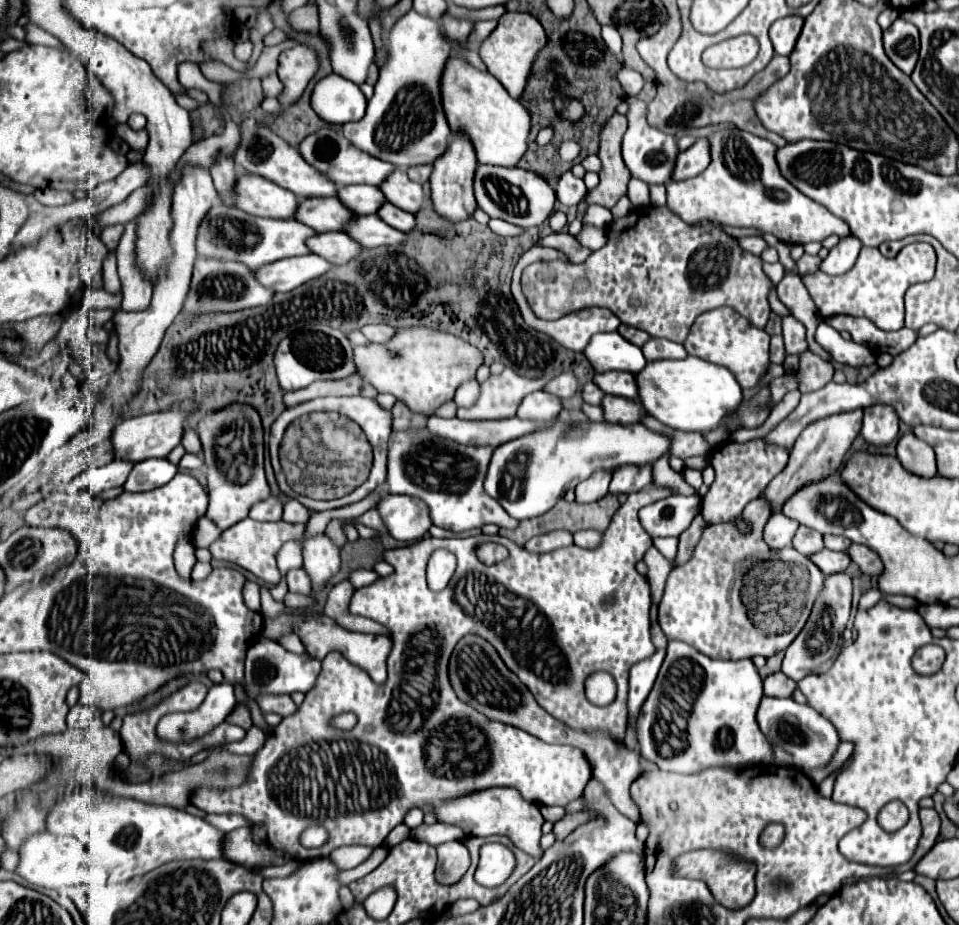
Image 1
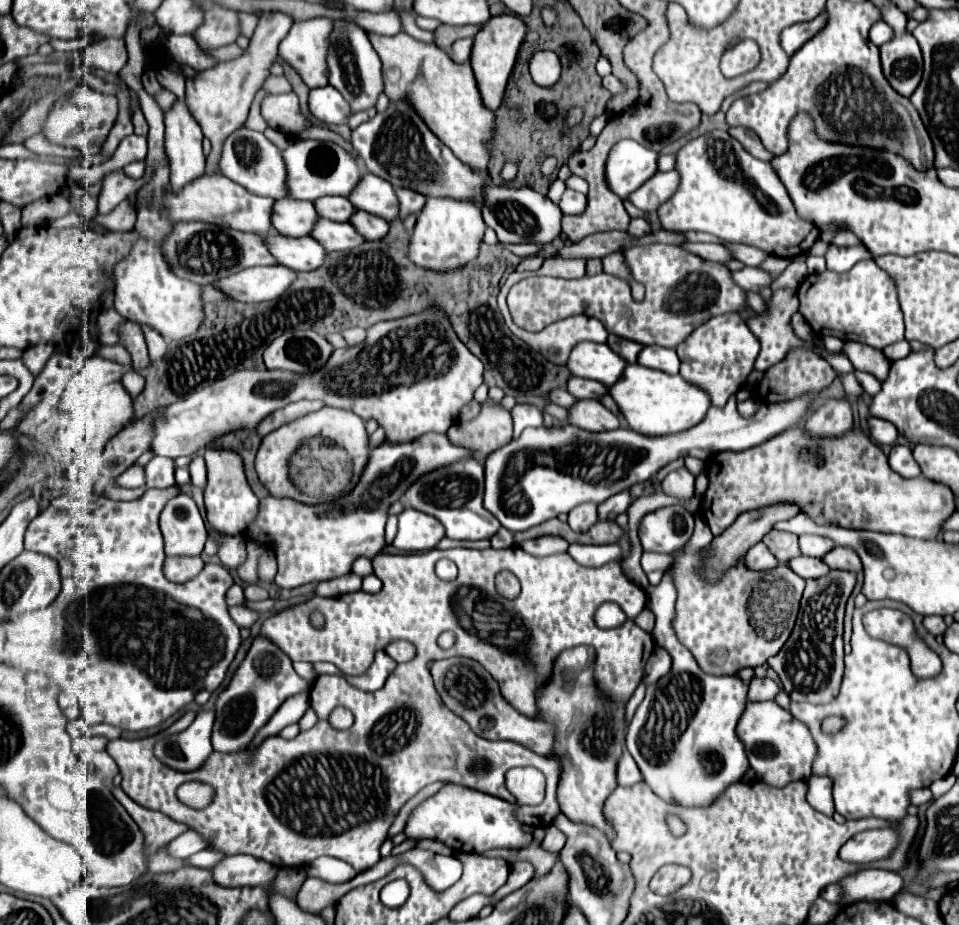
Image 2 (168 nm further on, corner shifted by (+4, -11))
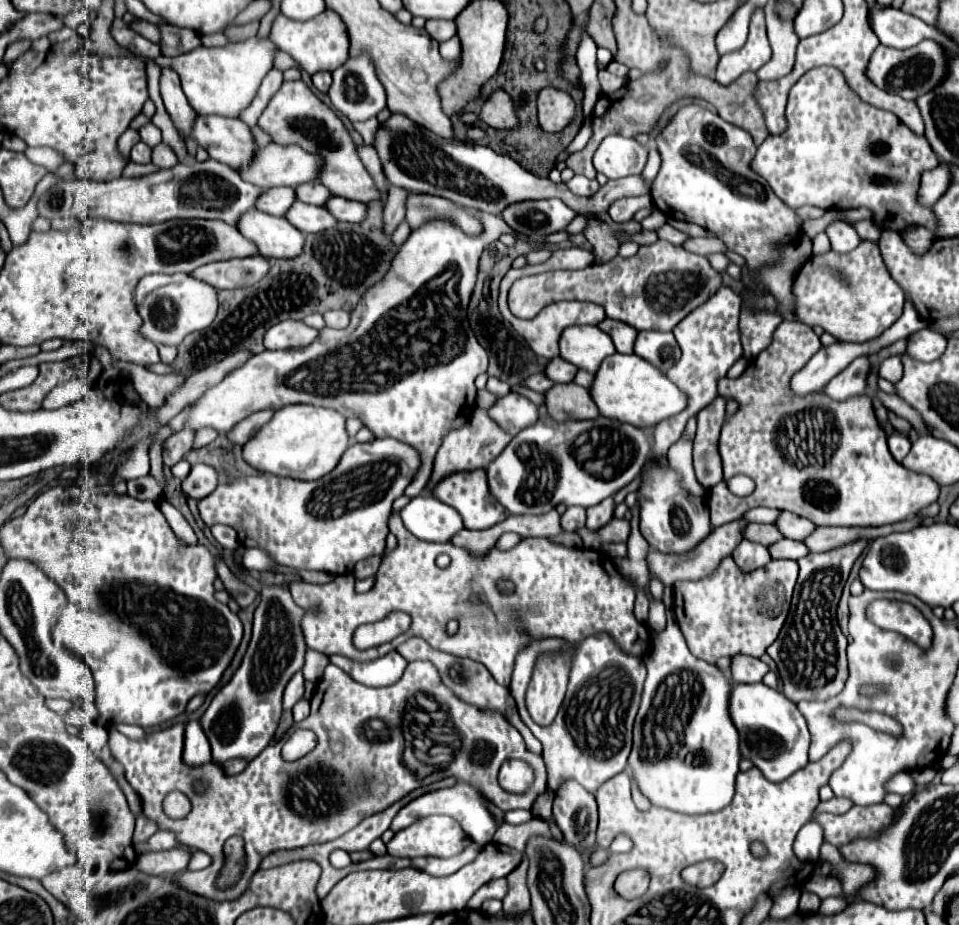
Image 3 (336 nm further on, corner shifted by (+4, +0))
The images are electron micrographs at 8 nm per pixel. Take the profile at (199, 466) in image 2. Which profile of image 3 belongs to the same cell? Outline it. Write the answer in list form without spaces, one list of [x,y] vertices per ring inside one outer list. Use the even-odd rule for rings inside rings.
[[[205,463],[193,465],[187,479],[183,479],[183,491],[187,493],[187,497],[203,499],[215,487],[217,487],[217,471],[211,465],[205,465]]]

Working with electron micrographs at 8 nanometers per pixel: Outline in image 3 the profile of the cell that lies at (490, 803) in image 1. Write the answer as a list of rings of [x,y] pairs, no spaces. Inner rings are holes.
[[[457,781],[453,787],[429,791],[429,793],[425,793],[425,795],[417,797],[417,799],[413,799],[411,803],[407,803],[407,805],[397,813],[397,817],[393,819],[391,829],[397,833],[397,831],[413,825],[417,819],[429,817],[429,815],[447,815],[447,817],[453,817],[453,819],[461,825],[461,829],[467,833],[467,837],[473,839],[473,841],[477,841],[477,843],[481,843],[481,845],[491,843],[493,833],[501,827],[501,823],[493,817],[493,813],[491,813],[489,807],[487,807],[487,797],[485,797],[475,785]]]

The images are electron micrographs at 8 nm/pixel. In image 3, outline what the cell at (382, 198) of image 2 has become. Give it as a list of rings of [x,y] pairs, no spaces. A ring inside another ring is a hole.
[[[285,81],[281,85],[259,117],[259,127],[267,131],[275,143],[297,143],[311,153],[321,153],[327,165],[323,165],[323,177],[319,177],[319,181],[327,185],[327,189],[333,189],[335,195],[363,203],[385,199],[385,193],[377,189],[373,177],[357,157],[355,143],[345,131],[341,119],[323,101],[319,101],[303,81]]]

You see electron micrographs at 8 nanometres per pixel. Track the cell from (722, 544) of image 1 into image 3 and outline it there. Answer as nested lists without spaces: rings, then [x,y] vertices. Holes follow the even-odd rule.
[[[727,557],[727,561],[719,565],[717,573],[705,577],[703,581],[677,581],[673,585],[677,599],[677,603],[673,603],[673,609],[677,613],[681,631],[685,629],[689,651],[707,663],[717,663],[719,657],[733,657],[739,653],[761,657],[765,649],[777,639],[785,621],[783,617],[775,617],[775,621],[763,621],[763,617],[755,613],[755,589],[759,589],[763,581],[783,581],[783,585],[787,585],[787,597],[791,597],[797,573],[797,561],[771,561],[761,569],[743,573],[737,563]]]

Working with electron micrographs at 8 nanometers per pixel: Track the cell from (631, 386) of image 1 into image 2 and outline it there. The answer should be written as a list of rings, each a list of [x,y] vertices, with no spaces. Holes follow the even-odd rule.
[[[573,376],[573,380],[569,380],[565,388],[575,398],[597,398],[601,394],[607,394],[607,388],[603,384],[587,378],[577,378],[577,376]]]

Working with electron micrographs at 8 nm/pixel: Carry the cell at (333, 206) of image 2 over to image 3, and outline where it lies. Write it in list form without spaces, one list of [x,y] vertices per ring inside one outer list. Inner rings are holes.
[[[317,181],[311,185],[299,185],[295,193],[299,193],[299,201],[311,203],[311,205],[327,205],[327,201],[333,197],[331,191]]]

